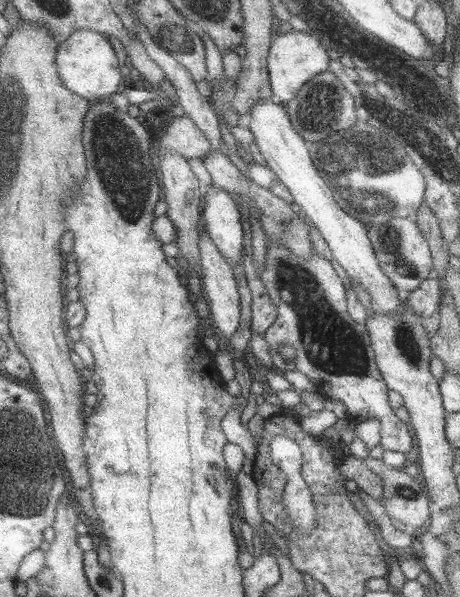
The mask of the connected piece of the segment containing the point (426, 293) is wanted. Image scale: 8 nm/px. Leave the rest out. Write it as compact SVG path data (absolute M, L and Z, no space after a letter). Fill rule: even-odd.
M425 279L414 291L404 294L403 300L421 319L429 318L441 307L441 290L437 279Z

